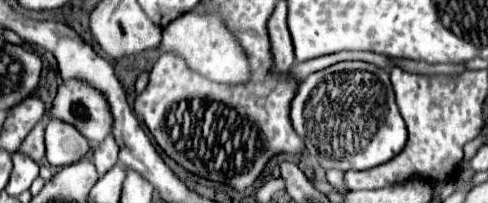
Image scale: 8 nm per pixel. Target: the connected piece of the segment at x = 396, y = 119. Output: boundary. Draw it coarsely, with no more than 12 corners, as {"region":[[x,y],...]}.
{"region":[[388,71],[308,75],[290,119],[324,169],[372,169],[406,145]]}

